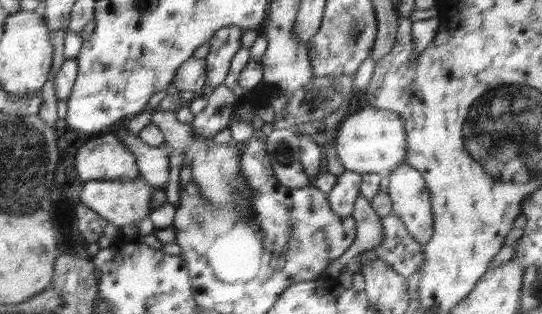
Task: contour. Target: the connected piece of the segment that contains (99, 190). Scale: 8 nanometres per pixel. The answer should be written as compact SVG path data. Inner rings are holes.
M139 177L133 182L128 180L101 180L95 179L85 182L81 187L81 204L104 217L109 224L118 229L139 223L151 213L150 196L157 187L147 186Z

